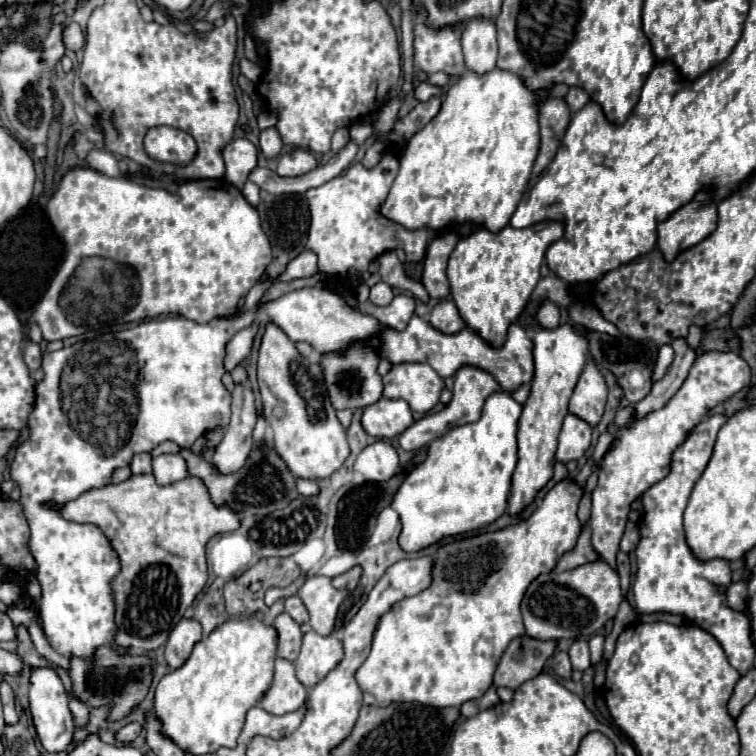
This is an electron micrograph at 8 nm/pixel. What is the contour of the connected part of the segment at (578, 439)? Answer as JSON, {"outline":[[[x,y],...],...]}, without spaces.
{"outline":[[[566,414],[560,436],[558,436],[558,452],[556,458],[560,462],[578,460],[590,446],[592,426],[574,414]]]}

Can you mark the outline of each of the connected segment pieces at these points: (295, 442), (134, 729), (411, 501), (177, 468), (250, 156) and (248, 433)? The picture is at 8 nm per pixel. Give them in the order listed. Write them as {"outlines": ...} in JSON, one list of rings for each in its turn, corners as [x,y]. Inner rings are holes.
{"outlines":[[[[268,322],[258,350],[258,386],[264,404],[264,416],[274,430],[274,446],[296,478],[322,480],[334,474],[350,454],[346,430],[332,408],[322,370],[316,360],[302,358],[296,344],[274,324]],[[294,362],[294,384],[292,384]]],[[[130,722],[130,724],[126,724],[124,728],[118,730],[116,738],[118,738],[120,742],[132,742],[140,732],[142,732],[142,724],[138,724],[138,722]]],[[[494,392],[478,422],[454,426],[444,436],[434,438],[428,458],[414,468],[398,488],[392,508],[400,514],[402,550],[416,552],[446,536],[478,530],[500,518],[508,508],[510,480],[518,464],[518,418],[522,404],[510,392]]],[[[162,454],[154,458],[154,478],[158,484],[166,486],[178,480],[188,478],[188,464],[182,456],[178,454]]],[[[238,138],[224,148],[224,160],[226,180],[234,184],[238,190],[242,190],[250,172],[258,166],[258,148],[250,140]]],[[[236,384],[232,392],[232,420],[224,430],[224,438],[218,444],[212,462],[222,474],[238,472],[250,450],[252,450],[252,430],[256,424],[254,394],[248,384]]]]}

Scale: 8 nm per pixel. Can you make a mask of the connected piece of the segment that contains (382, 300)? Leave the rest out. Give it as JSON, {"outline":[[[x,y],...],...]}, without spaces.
{"outline":[[[378,282],[370,288],[370,302],[376,306],[386,306],[392,302],[392,298],[394,298],[392,288],[386,282]]]}

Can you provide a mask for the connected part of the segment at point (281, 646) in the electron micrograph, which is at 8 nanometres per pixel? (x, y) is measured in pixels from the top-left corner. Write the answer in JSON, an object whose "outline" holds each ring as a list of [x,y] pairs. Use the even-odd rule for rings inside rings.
{"outline":[[[286,612],[274,620],[274,626],[278,630],[278,656],[294,662],[298,658],[298,652],[302,646],[300,626]]]}

